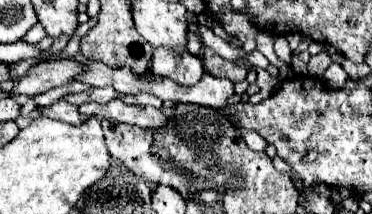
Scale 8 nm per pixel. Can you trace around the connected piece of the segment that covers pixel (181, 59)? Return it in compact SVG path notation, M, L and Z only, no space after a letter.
M160 46L152 54L152 68L150 68L150 72L156 74L156 76L168 76L176 84L192 86L204 74L204 66L202 66L200 56L194 56L188 50L178 54L178 52L170 50L170 48Z

